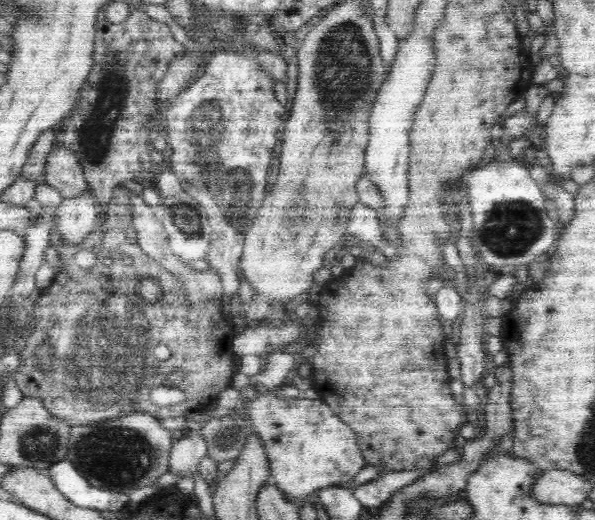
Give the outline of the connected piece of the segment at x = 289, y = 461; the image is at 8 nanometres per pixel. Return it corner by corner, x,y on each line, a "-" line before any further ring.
264,390
261,396
249,403
247,416
251,429
257,434
263,448
268,454
270,464
270,480
291,504
305,504
309,496
329,485
341,486
345,482
354,479
361,472
365,462
358,445
357,435
351,430
351,426
343,422
337,414
322,400
307,400
297,398
281,400
273,395
273,390

